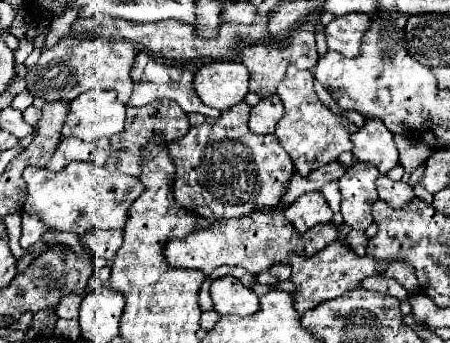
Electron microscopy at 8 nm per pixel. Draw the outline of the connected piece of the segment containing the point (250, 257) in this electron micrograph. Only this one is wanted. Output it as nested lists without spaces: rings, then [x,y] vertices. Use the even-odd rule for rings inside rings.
[[[251,213],[249,217],[219,221],[207,229],[195,231],[185,239],[171,239],[165,243],[165,261],[177,269],[197,269],[203,273],[211,273],[219,265],[243,267],[251,275],[257,275],[269,269],[275,263],[287,259],[287,253],[297,253],[303,257],[315,255],[325,245],[333,243],[339,237],[339,231],[327,225],[315,225],[305,235],[299,235],[289,221],[285,221],[283,213]]]

